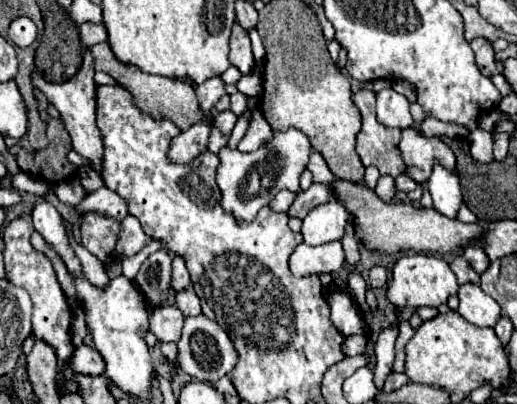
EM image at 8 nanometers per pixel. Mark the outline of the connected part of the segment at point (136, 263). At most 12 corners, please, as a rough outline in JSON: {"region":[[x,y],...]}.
{"region":[[152,240],[142,252],[122,260],[122,274],[134,278],[142,262],[164,242]]}

